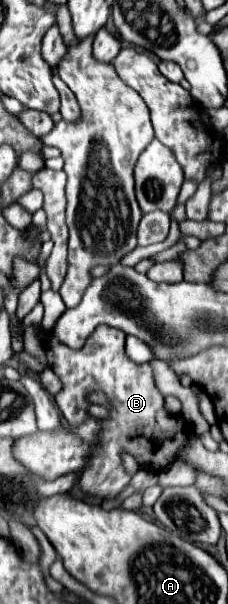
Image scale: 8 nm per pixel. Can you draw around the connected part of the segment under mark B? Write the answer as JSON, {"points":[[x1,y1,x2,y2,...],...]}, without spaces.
{"points":[[98,326,80,350,56,342,52,336,44,344,48,364,62,380,62,390,54,396,54,402,70,426,80,426,84,420,92,418,86,410,92,404,88,400,90,392,104,392,112,406,110,416,100,420,100,438,92,448,88,466,84,466,78,476,80,490,102,500,114,500,130,484,132,476,122,462,124,452,134,456,140,468,150,468,154,472,162,472,174,462,190,464,186,450,190,428,186,420,180,414,164,410,164,396,156,390,150,366,136,364,124,354,124,336,124,332,112,326]]}

